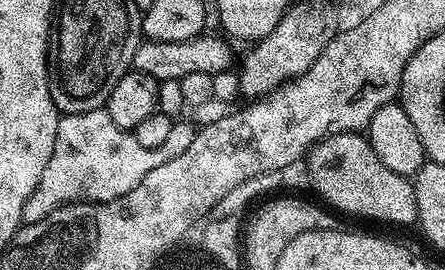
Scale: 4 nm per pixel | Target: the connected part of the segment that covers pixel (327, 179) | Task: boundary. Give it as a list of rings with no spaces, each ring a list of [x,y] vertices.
[[[348,132],[322,138],[307,151],[306,162],[312,184],[330,209],[391,224],[414,225],[418,221],[412,179],[389,172],[389,168],[377,160],[377,152],[373,152],[362,133]]]

